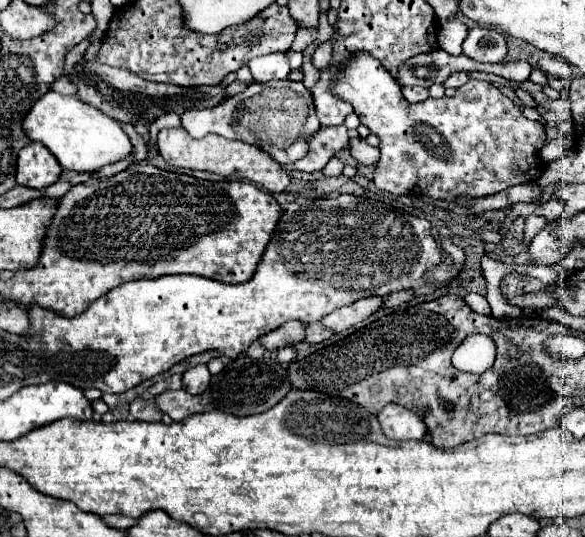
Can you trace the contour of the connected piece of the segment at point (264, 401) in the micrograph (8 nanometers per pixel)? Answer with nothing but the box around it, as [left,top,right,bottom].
[155,357,291,421]

